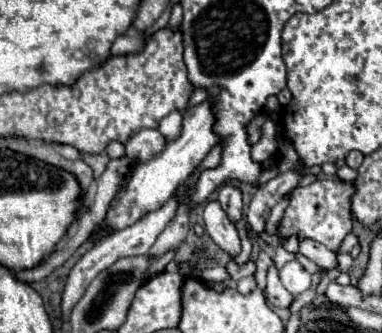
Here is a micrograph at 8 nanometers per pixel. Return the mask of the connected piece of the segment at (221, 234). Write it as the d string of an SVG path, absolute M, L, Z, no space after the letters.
M211 200L211 202L205 204L203 220L205 220L205 230L209 232L213 242L221 250L229 252L231 256L237 256L239 250L241 250L237 230L235 230L233 222L229 220L229 216L225 214L225 210L221 208L221 204L217 200Z

